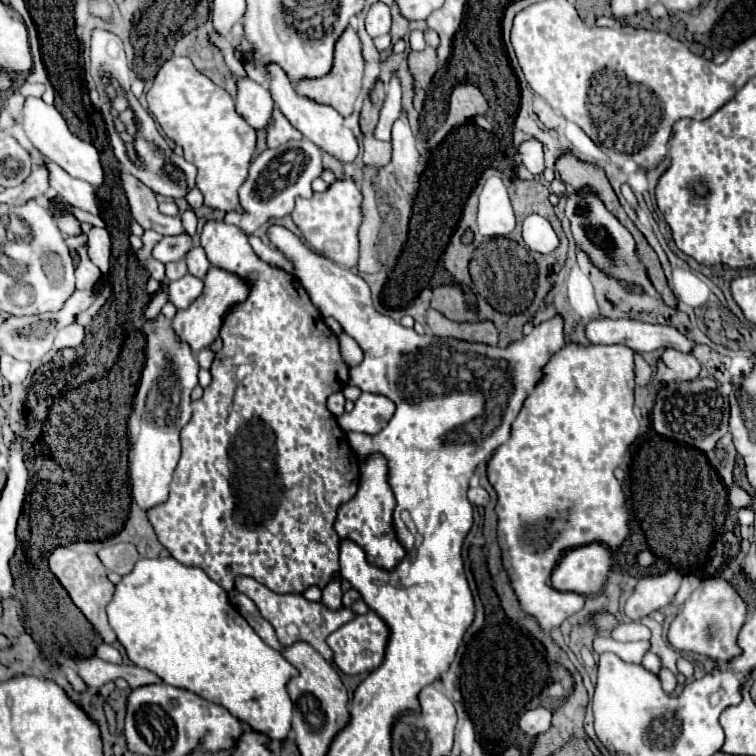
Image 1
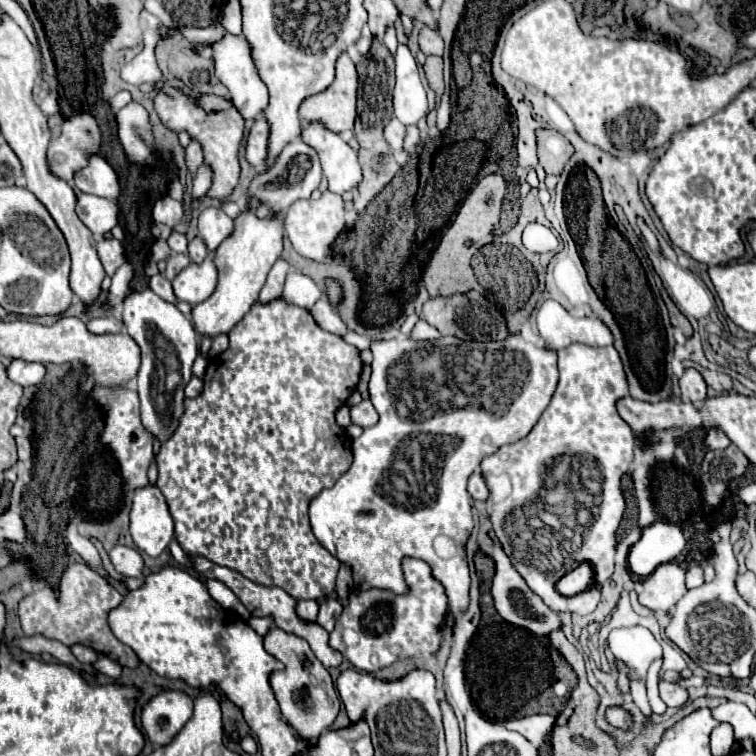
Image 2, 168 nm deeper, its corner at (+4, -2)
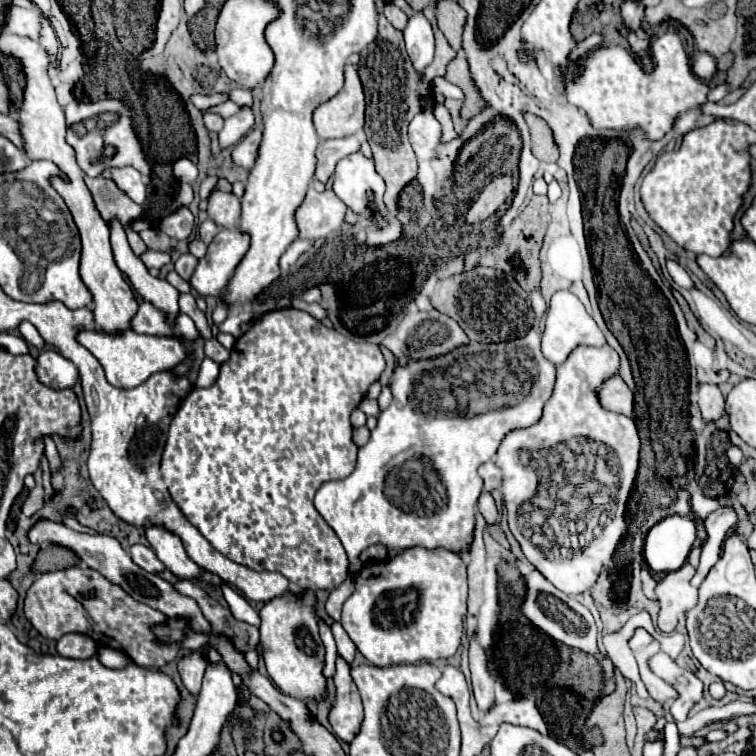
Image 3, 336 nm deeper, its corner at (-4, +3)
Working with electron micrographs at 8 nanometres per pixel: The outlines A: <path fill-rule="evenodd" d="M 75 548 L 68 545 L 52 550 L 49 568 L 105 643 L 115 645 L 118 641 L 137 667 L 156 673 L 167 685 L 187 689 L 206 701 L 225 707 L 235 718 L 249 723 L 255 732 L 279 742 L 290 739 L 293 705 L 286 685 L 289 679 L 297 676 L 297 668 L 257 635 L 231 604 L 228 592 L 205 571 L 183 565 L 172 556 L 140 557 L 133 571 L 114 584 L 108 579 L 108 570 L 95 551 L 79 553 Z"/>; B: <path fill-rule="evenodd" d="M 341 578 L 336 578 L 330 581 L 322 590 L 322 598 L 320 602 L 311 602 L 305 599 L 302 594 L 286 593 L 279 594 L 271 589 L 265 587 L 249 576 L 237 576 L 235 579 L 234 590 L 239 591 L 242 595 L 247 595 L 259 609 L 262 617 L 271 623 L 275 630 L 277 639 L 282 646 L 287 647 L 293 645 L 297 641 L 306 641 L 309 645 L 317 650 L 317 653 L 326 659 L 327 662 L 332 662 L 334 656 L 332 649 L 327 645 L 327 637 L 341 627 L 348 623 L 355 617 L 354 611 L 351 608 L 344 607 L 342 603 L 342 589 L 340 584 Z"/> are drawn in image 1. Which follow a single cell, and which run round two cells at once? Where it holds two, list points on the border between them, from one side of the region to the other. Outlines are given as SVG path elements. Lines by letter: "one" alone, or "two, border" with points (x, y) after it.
A: two, border (116, 584), (113, 594), (106, 604), (105, 611), (108, 625), (118, 640)
B: two, border (320, 602), (331, 610), (338, 610), (344, 607)

